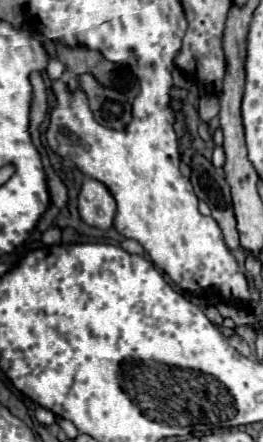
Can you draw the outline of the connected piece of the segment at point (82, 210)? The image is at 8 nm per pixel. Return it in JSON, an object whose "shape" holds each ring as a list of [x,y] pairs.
{"shape":[[[85,178],[79,192],[79,214],[81,218],[95,228],[111,228],[115,216],[115,198],[109,188],[99,180]]]}

